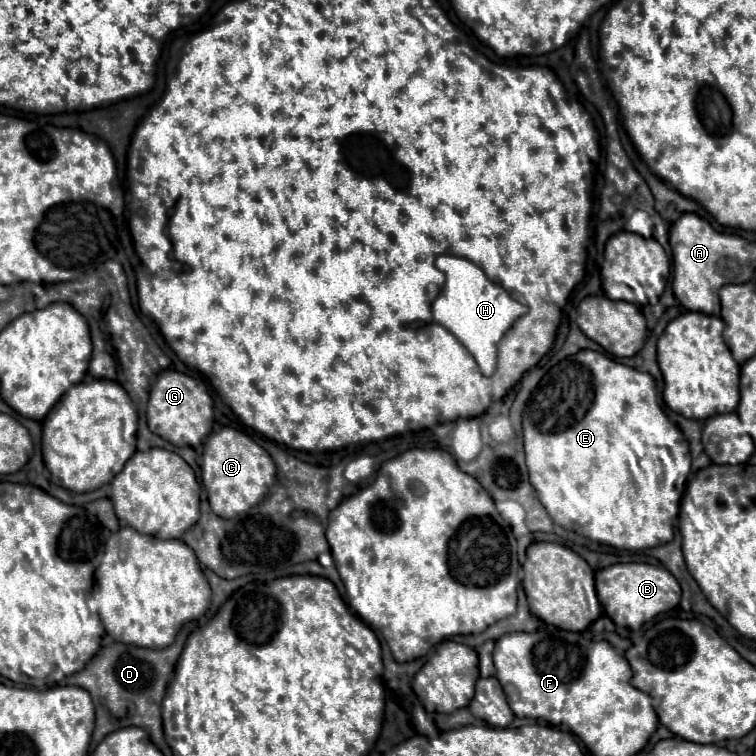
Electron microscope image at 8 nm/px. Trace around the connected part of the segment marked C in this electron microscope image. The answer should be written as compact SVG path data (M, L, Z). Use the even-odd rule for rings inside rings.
M222 427L208 435L202 455L202 485L208 491L208 503L218 517L230 519L246 513L266 495L268 487L274 483L276 465L272 457L256 445L248 435L238 429Z

